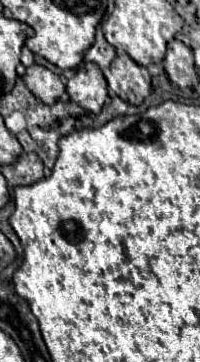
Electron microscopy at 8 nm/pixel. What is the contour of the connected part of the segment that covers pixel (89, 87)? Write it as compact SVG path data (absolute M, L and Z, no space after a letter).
M83 62L75 76L67 80L67 94L81 108L99 114L107 100L107 80L93 62Z

